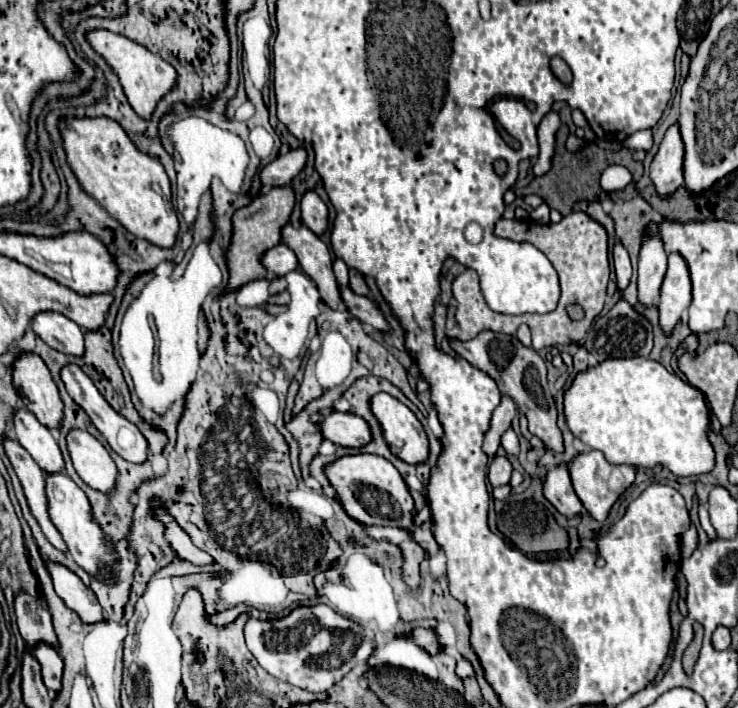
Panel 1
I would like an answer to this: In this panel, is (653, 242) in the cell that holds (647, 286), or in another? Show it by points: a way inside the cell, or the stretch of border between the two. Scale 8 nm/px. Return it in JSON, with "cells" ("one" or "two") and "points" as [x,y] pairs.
{"cells":"one","points":[[645,265]]}

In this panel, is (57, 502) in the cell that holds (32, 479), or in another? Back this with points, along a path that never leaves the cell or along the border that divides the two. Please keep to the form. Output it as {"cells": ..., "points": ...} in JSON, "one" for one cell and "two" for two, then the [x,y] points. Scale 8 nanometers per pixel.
{"cells":"two","points":[[45,473],[48,517],[50,517],[50,521],[56,526],[58,533],[63,537],[68,554]]}

